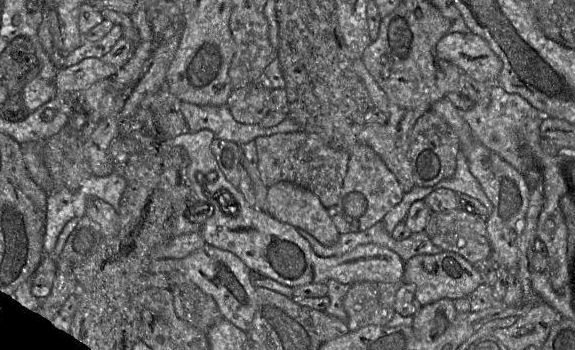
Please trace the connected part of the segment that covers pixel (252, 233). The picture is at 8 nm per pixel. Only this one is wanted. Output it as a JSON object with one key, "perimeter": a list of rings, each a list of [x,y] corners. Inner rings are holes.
{"perimeter":[[[178,109],[162,118],[162,131],[168,137],[174,138],[174,145],[183,147],[188,153],[189,201],[207,208],[207,218],[200,229],[206,244],[234,253],[251,272],[262,274],[292,288],[312,283],[326,284],[328,280],[347,285],[403,281],[405,264],[398,254],[386,247],[364,244],[340,256],[319,257],[296,227],[275,219],[264,210],[250,206],[242,192],[226,179],[218,167],[210,149],[216,138],[214,133],[207,129],[196,133],[189,132],[188,124]]]}

